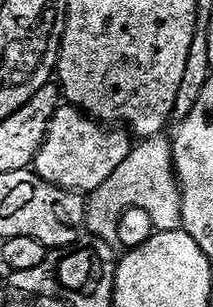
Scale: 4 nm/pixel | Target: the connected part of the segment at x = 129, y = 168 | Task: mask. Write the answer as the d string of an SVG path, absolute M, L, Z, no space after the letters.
M166 134L148 135L132 146L130 153L121 161L101 185L86 196L87 217L85 227L94 238L114 244L117 237L119 215L130 207L140 207L149 213L157 231L178 231L182 224L179 180L175 178L175 165L171 161L171 142Z

